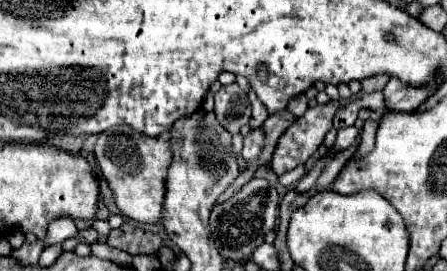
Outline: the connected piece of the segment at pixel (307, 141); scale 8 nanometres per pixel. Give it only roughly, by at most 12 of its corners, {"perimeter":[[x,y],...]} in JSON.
{"perimeter":[[339,101],[307,109],[283,133],[271,169],[303,165],[333,127]]}

